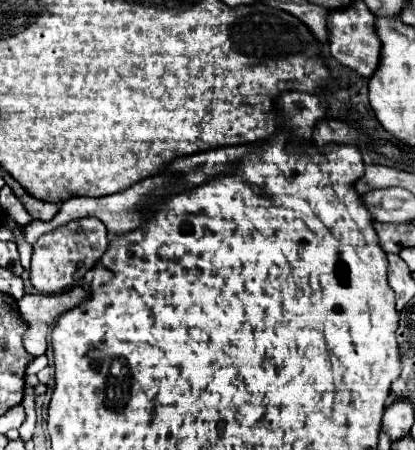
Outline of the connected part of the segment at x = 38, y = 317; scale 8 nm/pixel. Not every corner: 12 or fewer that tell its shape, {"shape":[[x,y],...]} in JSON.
{"shape":[[81,287],[55,295],[23,295],[27,353],[43,355],[57,317],[85,299]]}

